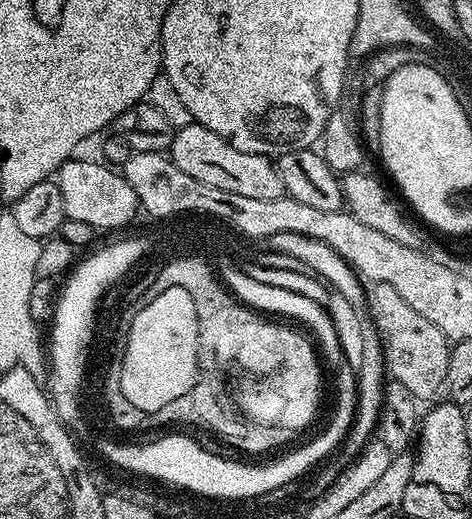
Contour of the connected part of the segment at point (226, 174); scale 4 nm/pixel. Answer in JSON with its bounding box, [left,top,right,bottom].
[167,122,285,202]

